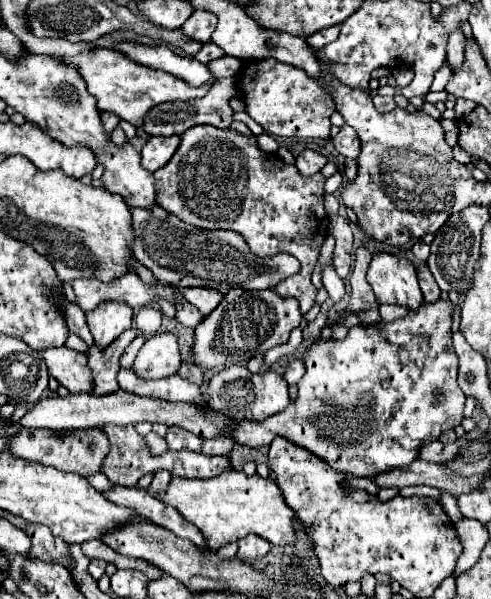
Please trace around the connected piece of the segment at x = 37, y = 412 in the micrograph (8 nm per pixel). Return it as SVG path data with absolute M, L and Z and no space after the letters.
M116 390L106 396L92 396L92 394L68 394L66 398L54 396L54 398L42 398L36 406L32 406L20 424L24 428L56 428L56 430L70 430L70 428L92 428L92 426L102 426L102 424L136 424L136 422L160 422L166 426L180 426L188 432L194 432L196 436L202 438L216 438L222 436L210 420L202 420L190 404L174 404L174 402L162 402L154 398L144 398L138 394L130 394L124 390Z

